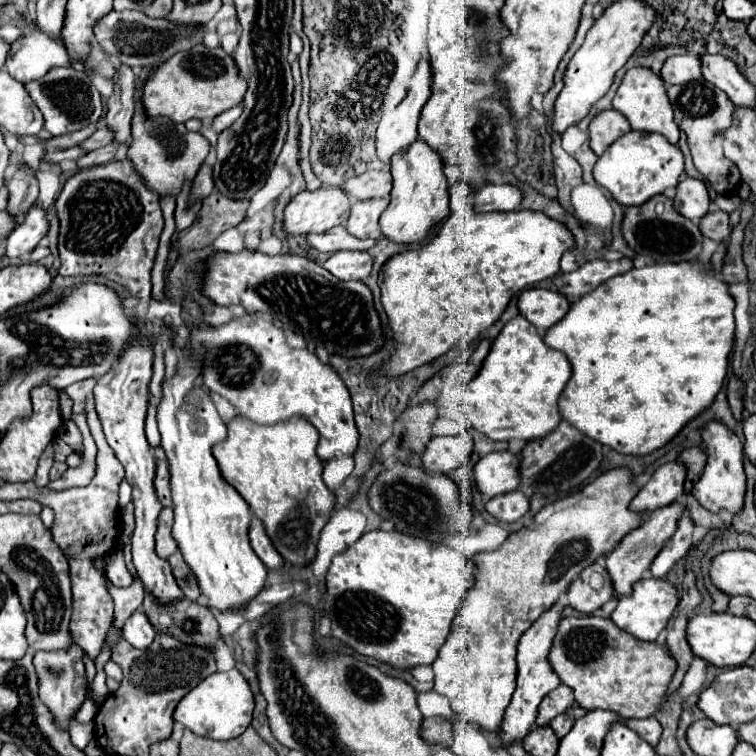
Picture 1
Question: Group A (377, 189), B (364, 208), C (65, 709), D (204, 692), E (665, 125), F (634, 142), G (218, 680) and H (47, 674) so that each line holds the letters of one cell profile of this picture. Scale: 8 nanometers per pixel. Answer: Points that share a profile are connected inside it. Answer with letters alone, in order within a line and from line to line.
A
B
C H
D G
E
F

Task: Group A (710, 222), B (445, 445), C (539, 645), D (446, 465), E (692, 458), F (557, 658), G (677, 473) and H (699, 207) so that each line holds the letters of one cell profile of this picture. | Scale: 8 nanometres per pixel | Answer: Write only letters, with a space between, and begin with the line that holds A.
A
B D
C
E
F
G
H

